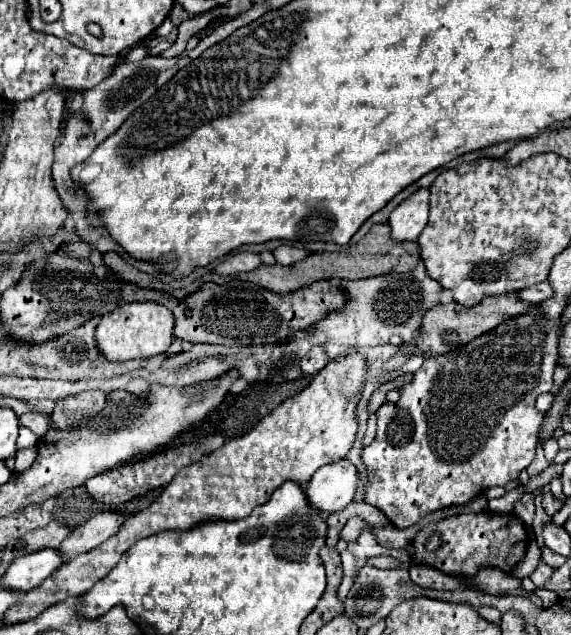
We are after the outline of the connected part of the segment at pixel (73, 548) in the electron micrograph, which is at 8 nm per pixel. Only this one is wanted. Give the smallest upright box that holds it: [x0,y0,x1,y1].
[58,512,126,558]

